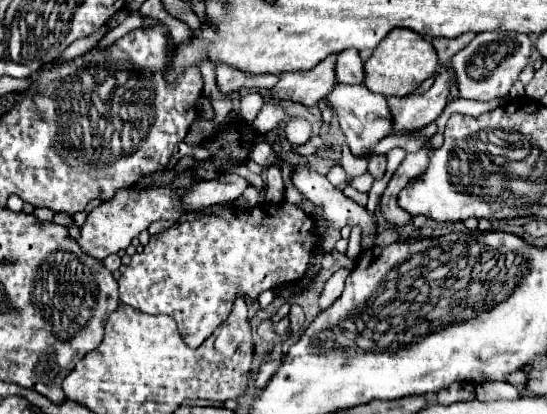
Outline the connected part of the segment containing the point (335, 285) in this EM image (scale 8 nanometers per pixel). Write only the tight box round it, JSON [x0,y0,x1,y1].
[318,268,350,310]

